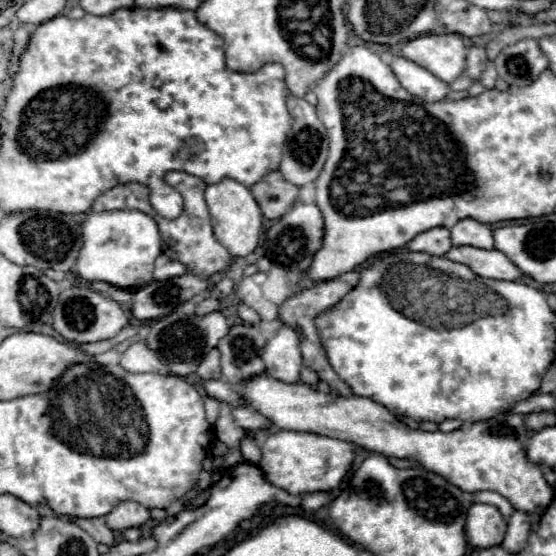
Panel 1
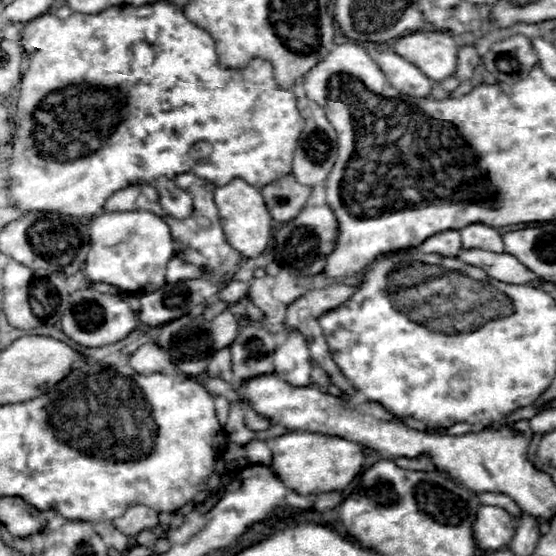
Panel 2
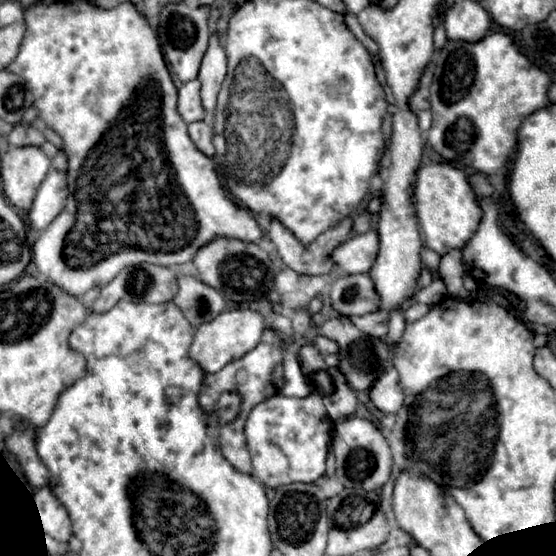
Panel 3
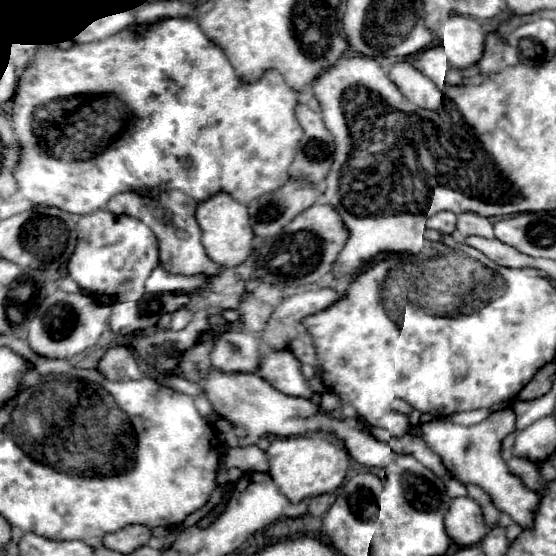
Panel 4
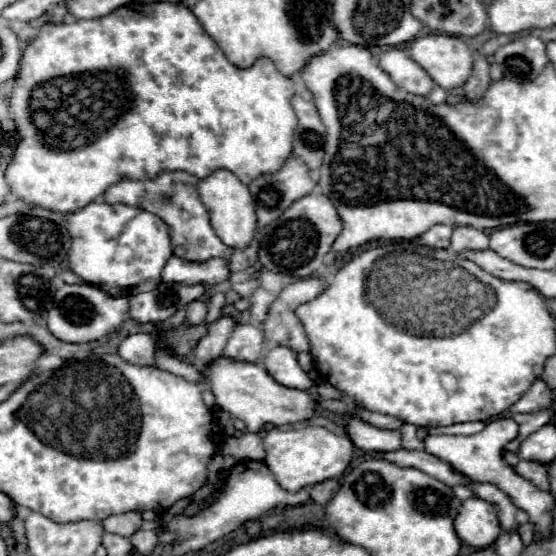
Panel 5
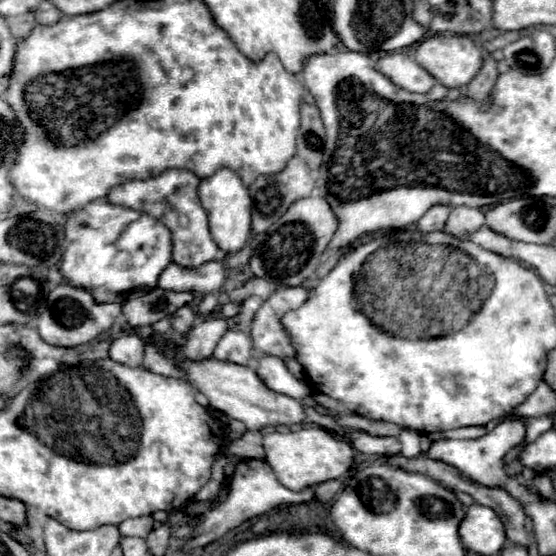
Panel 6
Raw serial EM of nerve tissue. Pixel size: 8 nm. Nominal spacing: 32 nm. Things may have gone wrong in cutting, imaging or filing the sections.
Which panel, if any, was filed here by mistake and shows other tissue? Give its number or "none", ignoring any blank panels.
none

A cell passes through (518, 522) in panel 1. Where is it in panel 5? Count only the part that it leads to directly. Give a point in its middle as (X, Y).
(509, 546)

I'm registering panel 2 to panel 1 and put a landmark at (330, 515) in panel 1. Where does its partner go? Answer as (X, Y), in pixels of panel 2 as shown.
(340, 518)

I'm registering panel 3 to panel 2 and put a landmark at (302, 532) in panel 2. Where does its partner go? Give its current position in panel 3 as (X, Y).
(518, 203)

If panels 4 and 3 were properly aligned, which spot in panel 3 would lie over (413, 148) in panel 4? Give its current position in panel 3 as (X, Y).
(110, 188)

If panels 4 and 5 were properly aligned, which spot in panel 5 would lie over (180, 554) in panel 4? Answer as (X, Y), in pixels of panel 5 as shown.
(170, 539)

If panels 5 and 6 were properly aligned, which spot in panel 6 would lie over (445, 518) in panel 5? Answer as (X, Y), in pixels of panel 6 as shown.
(452, 525)

